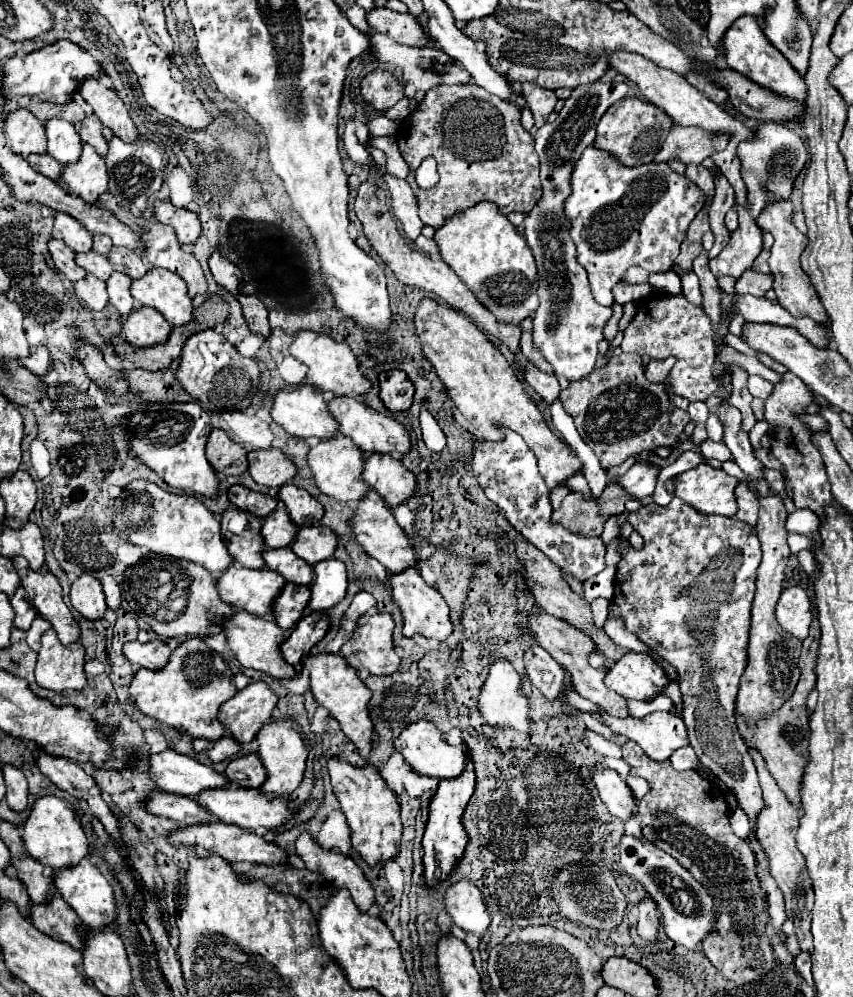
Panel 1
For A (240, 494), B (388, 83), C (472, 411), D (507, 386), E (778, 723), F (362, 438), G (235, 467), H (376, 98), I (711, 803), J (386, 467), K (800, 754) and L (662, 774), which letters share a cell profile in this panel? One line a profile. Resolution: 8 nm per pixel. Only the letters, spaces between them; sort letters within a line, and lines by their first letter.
A
B H
C D
E K
F
G
I L
J

